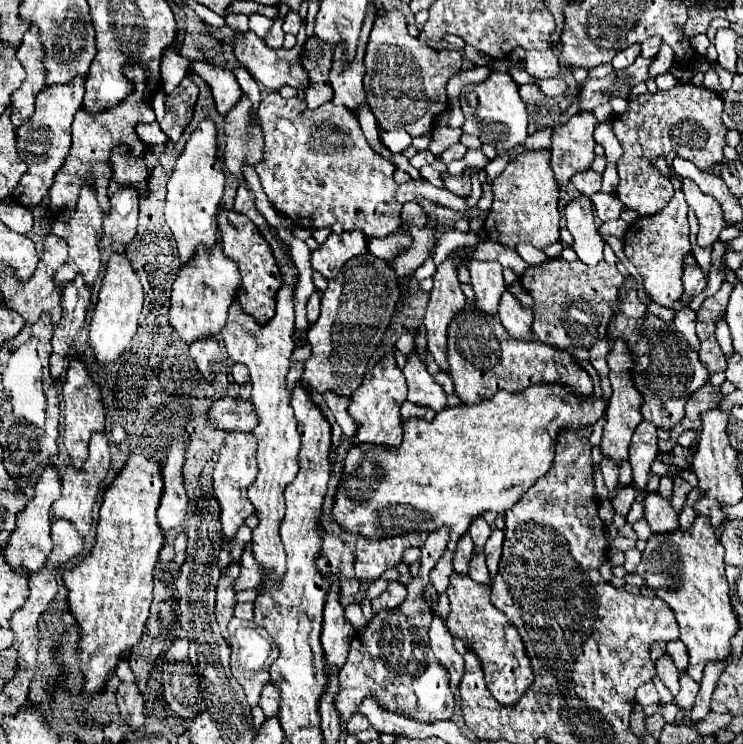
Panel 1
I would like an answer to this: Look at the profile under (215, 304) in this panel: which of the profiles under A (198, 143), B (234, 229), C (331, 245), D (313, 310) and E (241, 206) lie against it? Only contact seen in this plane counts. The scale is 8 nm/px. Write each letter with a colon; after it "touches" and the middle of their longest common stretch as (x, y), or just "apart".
A: touches (196, 251)
B: touches (235, 265)
C: apart
D: apart
E: apart

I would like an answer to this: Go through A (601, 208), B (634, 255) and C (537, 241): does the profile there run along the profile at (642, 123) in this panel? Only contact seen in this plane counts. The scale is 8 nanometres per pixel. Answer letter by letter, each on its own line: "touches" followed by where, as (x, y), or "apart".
A: touches (620, 199)
B: touches (661, 208)
C: apart

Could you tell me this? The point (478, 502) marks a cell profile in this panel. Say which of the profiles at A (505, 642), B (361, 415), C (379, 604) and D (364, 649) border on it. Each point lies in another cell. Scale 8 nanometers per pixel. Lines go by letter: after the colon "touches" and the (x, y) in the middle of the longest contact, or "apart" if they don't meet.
A: touches (448, 582)
B: touches (383, 444)
C: apart
D: touches (446, 549)

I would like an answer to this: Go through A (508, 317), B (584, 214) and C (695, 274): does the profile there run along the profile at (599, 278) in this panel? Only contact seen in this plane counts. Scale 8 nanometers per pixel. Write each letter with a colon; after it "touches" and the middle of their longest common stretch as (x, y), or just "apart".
A: touches (532, 323)
B: touches (590, 265)
C: apart

